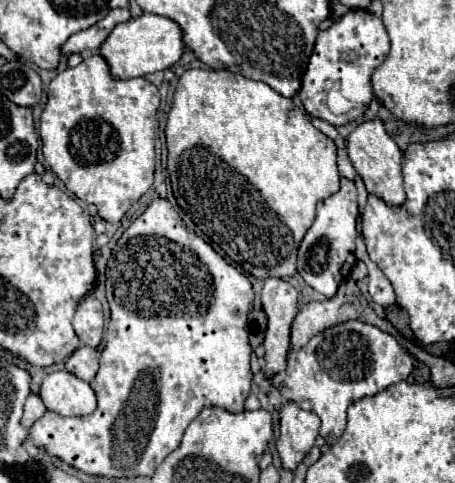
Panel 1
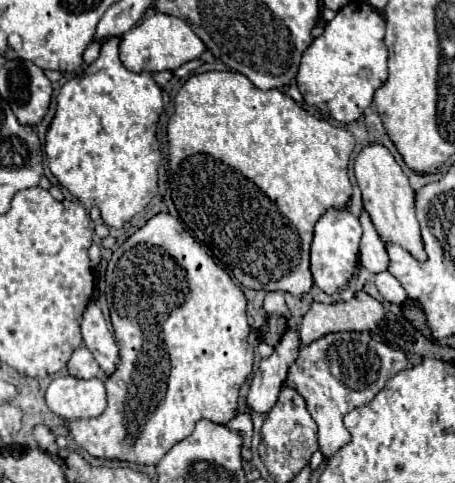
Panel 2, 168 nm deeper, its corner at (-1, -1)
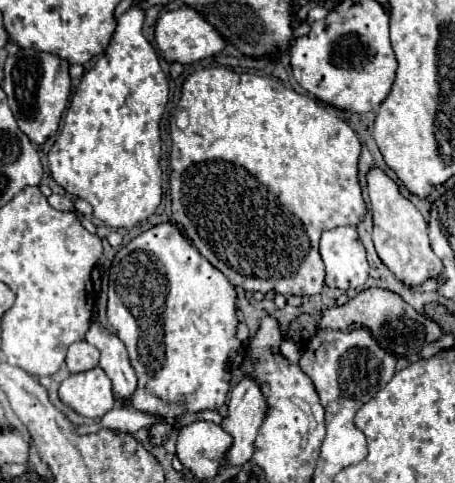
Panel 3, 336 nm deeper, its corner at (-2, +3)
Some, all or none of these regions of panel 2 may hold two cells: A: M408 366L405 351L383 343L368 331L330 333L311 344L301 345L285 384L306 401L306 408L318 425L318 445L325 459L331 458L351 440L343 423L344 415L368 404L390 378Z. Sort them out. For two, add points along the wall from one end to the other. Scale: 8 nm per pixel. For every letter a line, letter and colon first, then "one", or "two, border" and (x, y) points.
A: one

